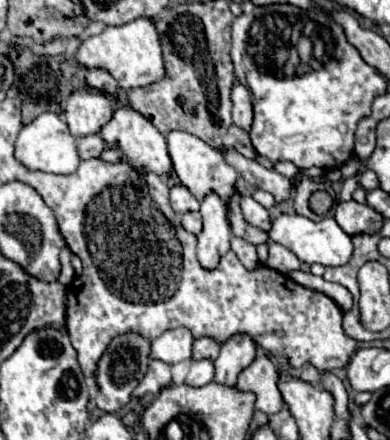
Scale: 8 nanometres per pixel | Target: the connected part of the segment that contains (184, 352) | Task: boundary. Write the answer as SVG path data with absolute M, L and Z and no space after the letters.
M188 328L166 330L162 336L150 342L150 358L162 360L166 364L178 364L192 356L194 336Z

